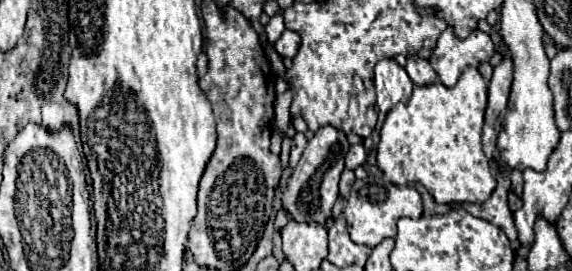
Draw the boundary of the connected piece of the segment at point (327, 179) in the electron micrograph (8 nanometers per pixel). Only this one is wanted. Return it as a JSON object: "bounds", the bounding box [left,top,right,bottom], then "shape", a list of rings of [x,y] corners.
{"bounds":[283,125,349,223],"shape":[[[325,125],[317,129],[313,139],[309,139],[297,167],[293,169],[287,187],[283,191],[283,207],[287,209],[289,217],[295,221],[317,221],[325,223],[331,217],[331,207],[339,197],[339,175],[345,169],[343,161],[349,149],[347,135],[333,125]]]}

